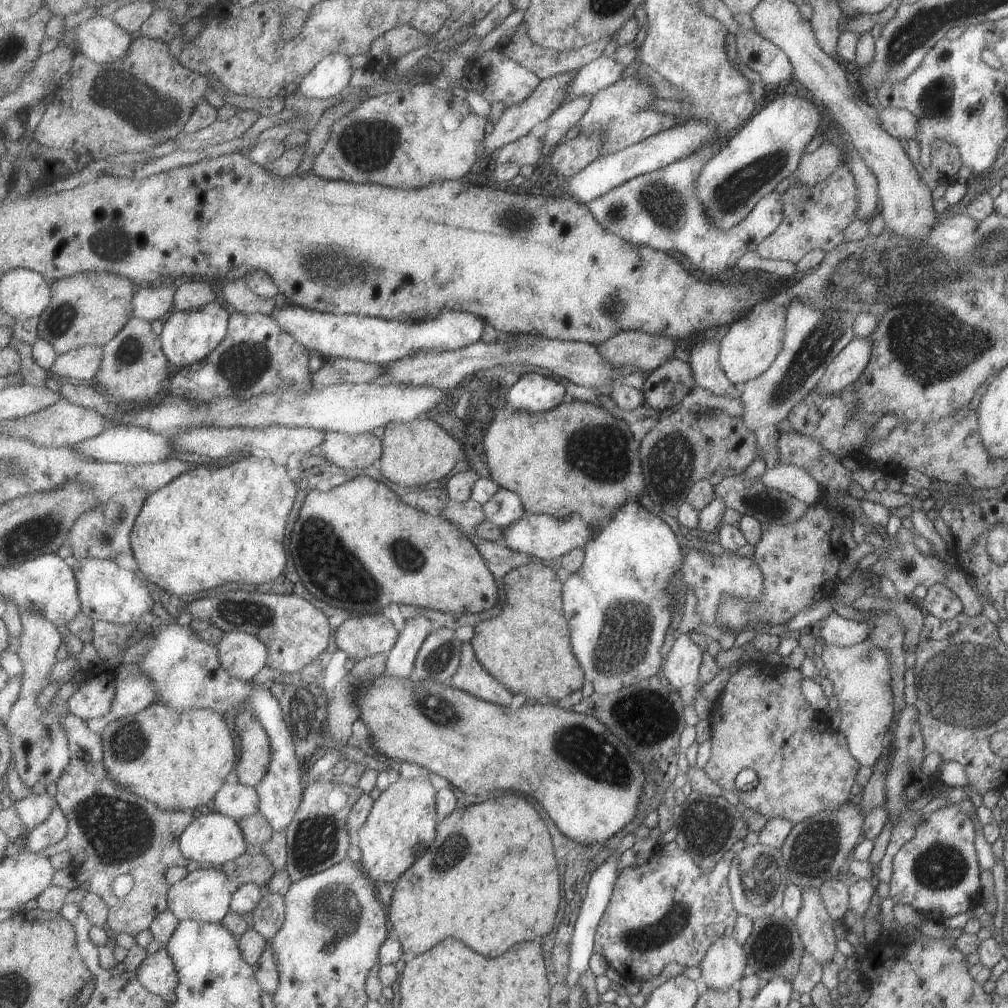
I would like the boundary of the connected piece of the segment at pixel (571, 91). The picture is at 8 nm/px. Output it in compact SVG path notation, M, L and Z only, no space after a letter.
M614 54L609 57L601 55L578 70L577 76L569 84L566 100L572 101L586 94L594 95L619 79L624 69L624 64Z

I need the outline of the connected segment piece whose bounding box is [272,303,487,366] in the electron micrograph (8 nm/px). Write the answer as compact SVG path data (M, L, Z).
M290 303L277 307L272 317L311 353L319 353L322 358L357 359L382 366L416 352L467 348L482 340L487 324L482 316L465 311L447 310L435 318L404 323L379 317L324 313Z

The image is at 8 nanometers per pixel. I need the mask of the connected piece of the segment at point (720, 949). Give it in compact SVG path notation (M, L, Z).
M733 936L719 937L706 950L698 967L707 988L723 990L736 987L747 974L744 947Z

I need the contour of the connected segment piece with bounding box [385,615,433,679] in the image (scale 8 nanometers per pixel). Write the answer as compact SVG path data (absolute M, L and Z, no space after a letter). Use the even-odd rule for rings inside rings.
M425 615L417 616L405 622L398 641L388 653L385 675L410 679L416 667L416 660L425 642L432 633L433 621Z

